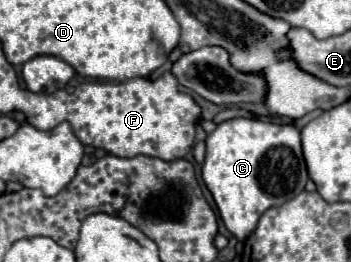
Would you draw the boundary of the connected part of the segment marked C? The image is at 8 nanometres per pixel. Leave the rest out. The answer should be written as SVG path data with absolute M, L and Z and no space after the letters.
M233 118L221 122L205 140L207 154L201 166L201 178L219 208L225 228L245 240L261 214L305 190L309 180L303 162L299 130L291 124L273 124L249 118Z

